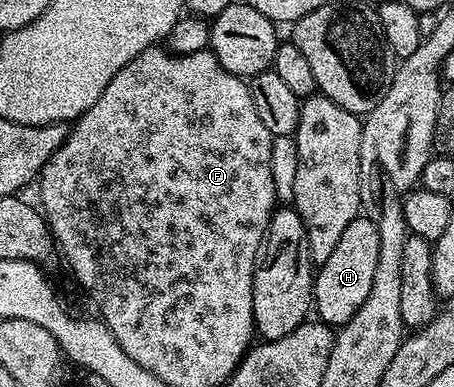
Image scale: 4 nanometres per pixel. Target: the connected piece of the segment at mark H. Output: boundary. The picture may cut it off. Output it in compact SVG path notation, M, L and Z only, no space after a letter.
M359 216L344 228L336 249L326 262L317 267L314 275L313 309L317 317L331 328L340 328L356 312L360 312L360 304L368 300L368 292L372 292L372 276L376 276L376 259L380 257L380 232L376 232L376 224L365 216Z

